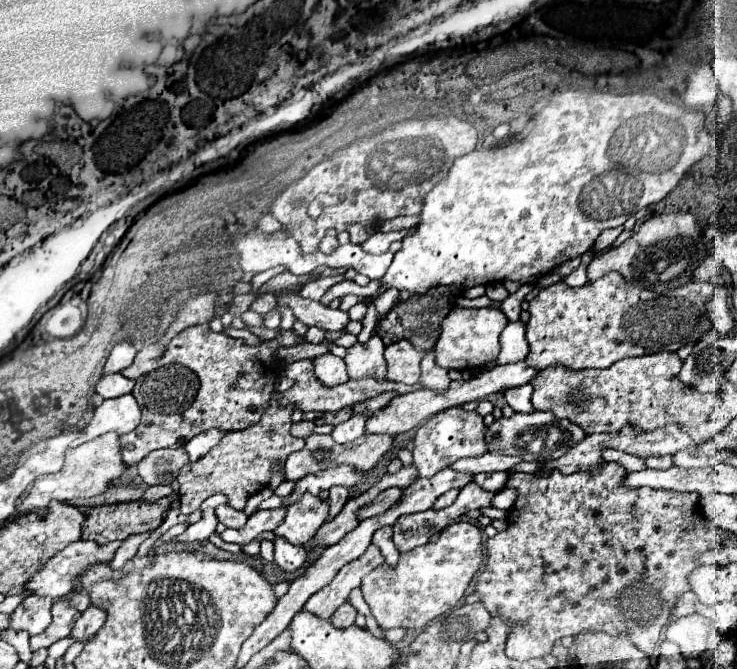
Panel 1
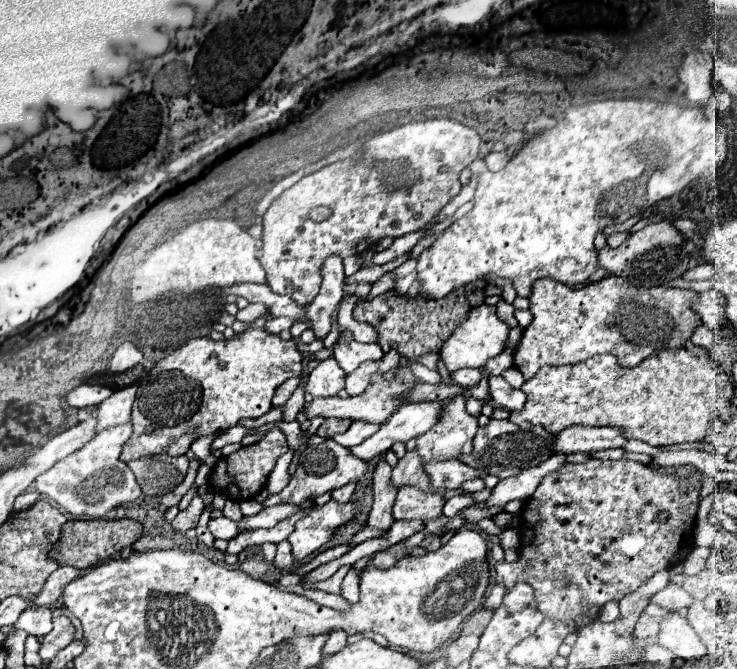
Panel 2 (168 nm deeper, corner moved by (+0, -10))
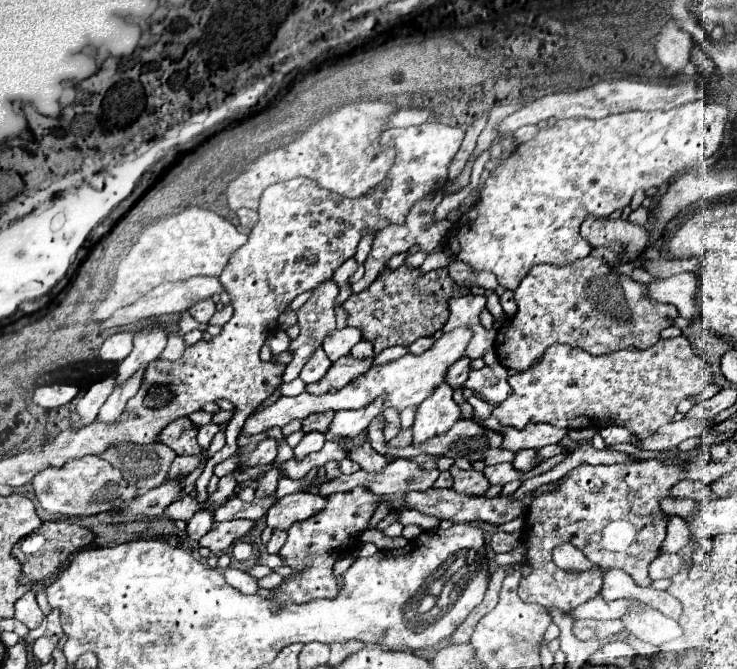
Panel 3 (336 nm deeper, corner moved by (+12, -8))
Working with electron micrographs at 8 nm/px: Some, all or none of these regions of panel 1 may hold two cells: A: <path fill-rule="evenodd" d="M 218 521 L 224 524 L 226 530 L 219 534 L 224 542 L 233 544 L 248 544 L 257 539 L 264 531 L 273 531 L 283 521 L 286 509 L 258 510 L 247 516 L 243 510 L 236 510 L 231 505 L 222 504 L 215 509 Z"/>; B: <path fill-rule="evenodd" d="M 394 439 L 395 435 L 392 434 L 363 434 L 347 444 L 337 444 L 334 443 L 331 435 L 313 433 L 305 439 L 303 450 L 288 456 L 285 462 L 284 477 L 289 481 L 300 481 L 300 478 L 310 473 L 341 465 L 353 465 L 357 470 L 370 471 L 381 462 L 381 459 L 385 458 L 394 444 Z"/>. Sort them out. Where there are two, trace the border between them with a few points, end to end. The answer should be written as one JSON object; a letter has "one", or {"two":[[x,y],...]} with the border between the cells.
{"A":{"two":[[249,516],[240,527],[226,528]]},"B":"one"}

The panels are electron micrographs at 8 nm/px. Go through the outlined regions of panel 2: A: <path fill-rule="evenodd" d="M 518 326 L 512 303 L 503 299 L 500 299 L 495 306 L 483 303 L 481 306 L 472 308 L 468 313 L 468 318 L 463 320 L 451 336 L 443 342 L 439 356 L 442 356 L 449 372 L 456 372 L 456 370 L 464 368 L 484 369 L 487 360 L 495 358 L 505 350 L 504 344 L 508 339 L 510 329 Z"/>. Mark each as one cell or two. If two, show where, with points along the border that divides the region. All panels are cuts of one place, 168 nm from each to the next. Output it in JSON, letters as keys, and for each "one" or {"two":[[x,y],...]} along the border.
{"A":{"two":[[495,306],[496,314],[511,328]]}}

